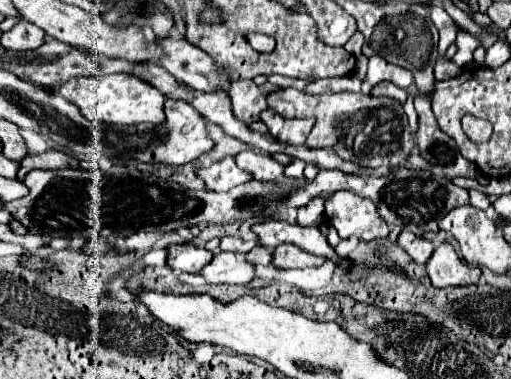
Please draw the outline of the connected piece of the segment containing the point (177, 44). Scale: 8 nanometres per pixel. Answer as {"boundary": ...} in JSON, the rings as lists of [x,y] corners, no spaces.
{"boundary":[[[158,39],[160,47],[164,47],[164,59],[160,59],[162,67],[174,75],[178,81],[186,83],[198,91],[214,91],[218,87],[228,91],[228,77],[214,65],[208,55],[188,43],[186,39]]]}

